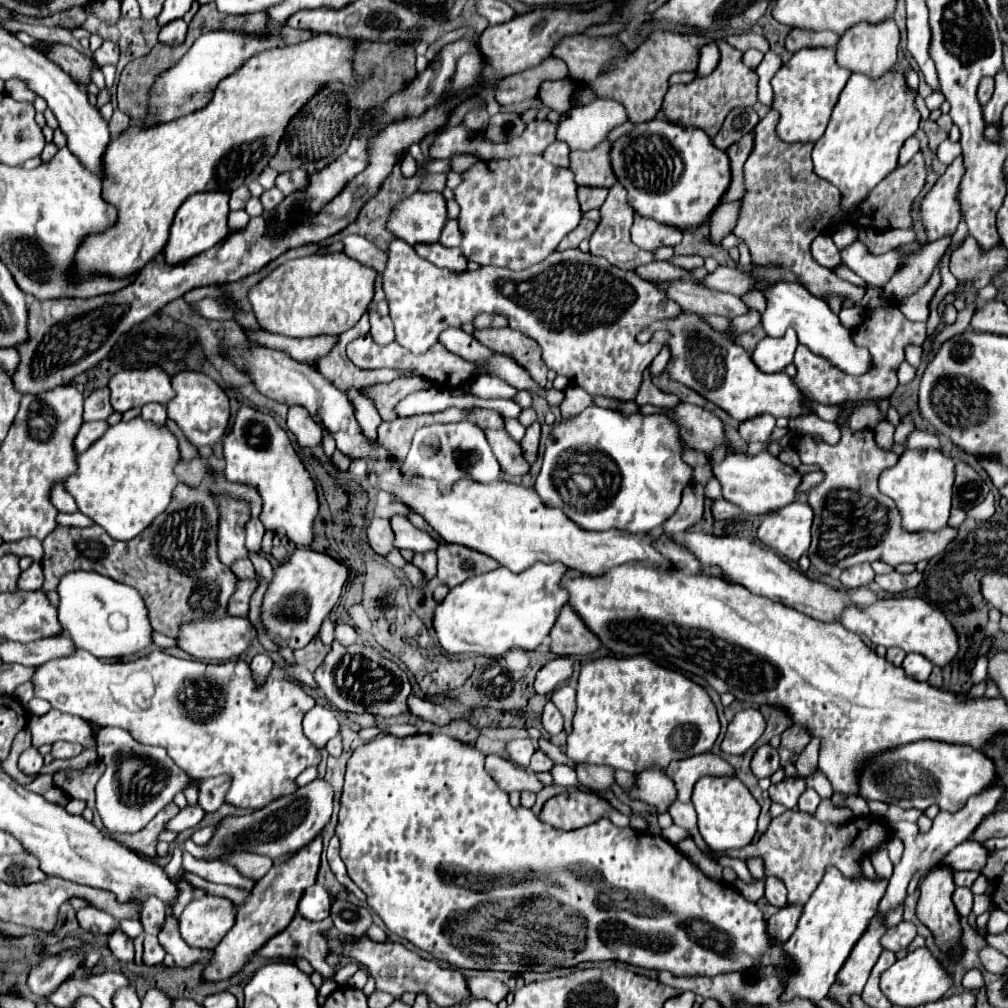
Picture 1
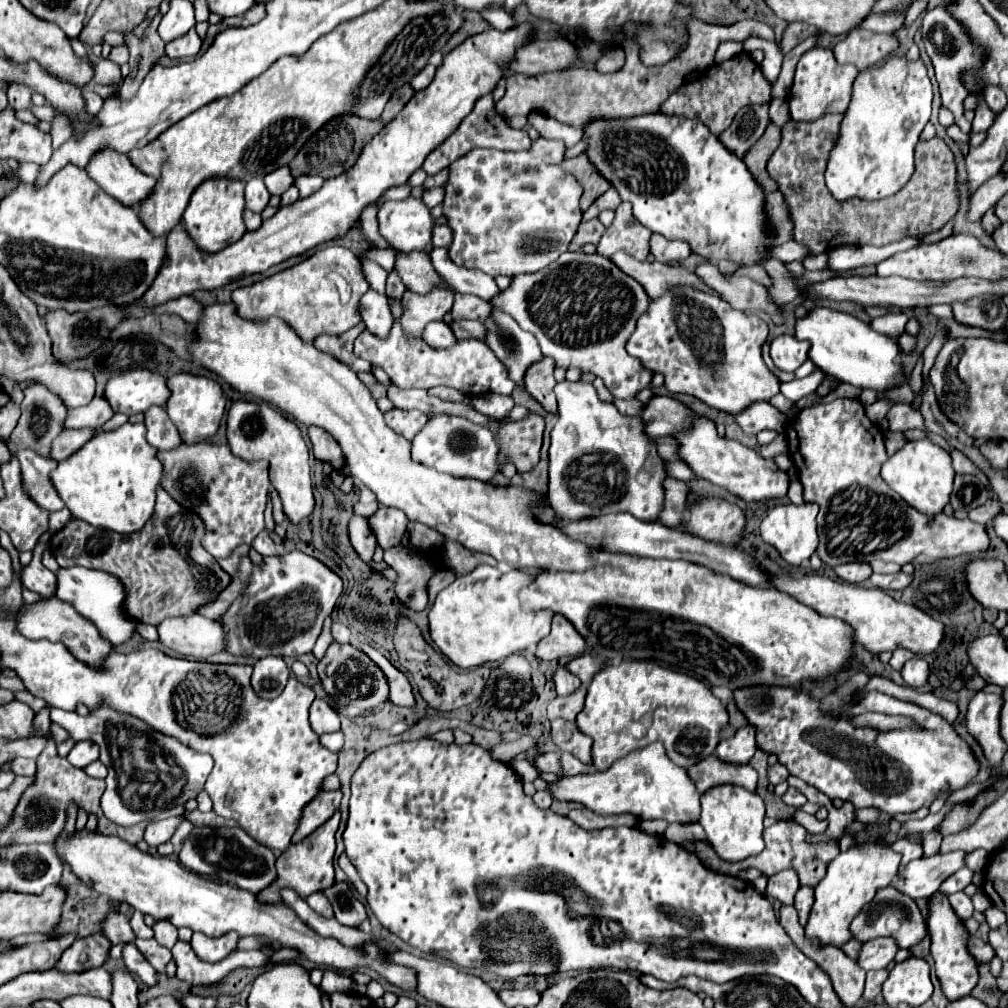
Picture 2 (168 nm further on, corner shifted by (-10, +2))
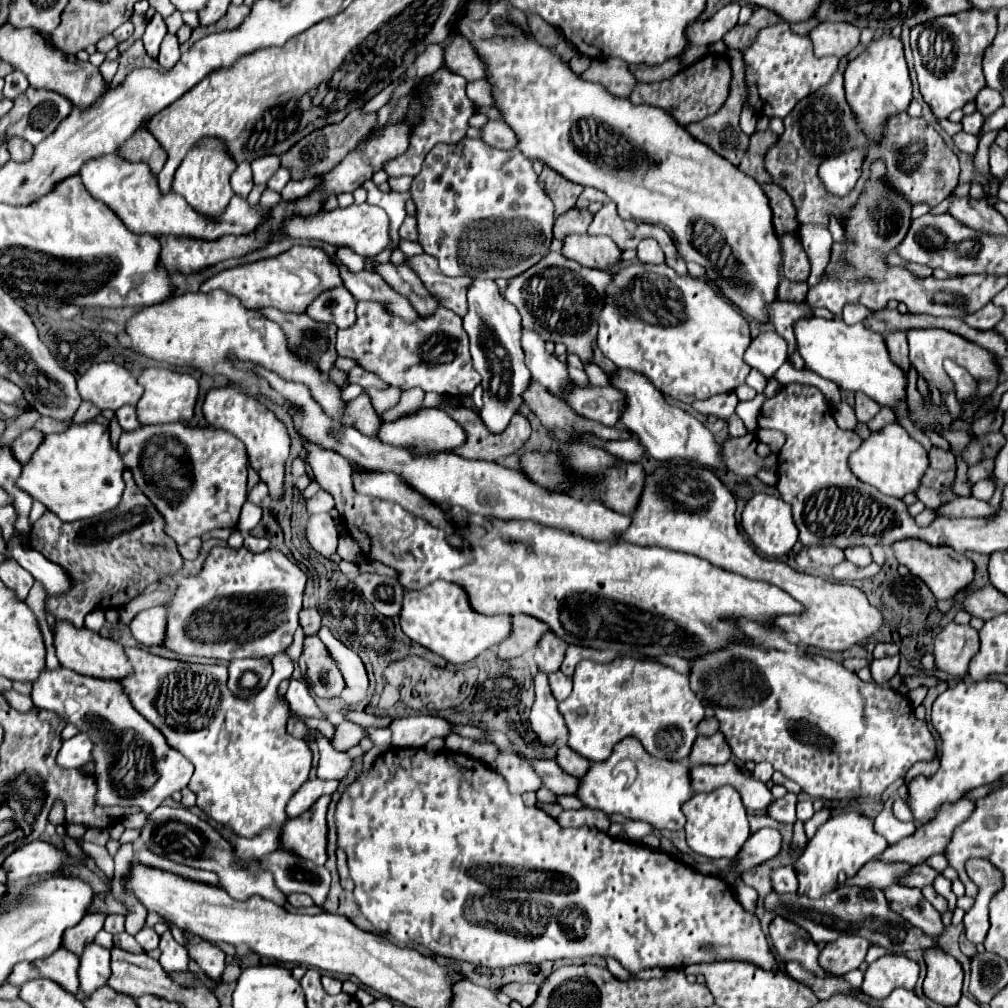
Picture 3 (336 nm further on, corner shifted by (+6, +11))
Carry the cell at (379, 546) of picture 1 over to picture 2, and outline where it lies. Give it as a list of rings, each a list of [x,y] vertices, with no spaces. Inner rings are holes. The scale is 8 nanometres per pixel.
[[[352,517],[348,521],[348,535],[350,535],[350,545],[356,551],[356,555],[362,561],[372,561],[374,549],[376,549],[376,537],[372,535],[366,517]]]

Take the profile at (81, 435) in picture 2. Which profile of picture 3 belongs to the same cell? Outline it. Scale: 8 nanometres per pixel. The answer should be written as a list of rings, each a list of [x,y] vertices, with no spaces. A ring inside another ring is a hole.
[[[26,430],[12,442],[12,450],[16,450],[16,458],[20,458],[20,462],[24,464],[28,462],[28,458],[32,458],[32,454],[42,444],[42,440],[44,434],[40,430]]]

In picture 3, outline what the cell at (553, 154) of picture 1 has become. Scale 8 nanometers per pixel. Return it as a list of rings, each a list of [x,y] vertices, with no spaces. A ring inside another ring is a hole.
[[[490,120],[484,126],[482,140],[502,150],[514,150],[518,146],[518,136],[514,134],[514,130],[508,130],[508,126],[504,126],[504,122],[498,122],[498,120]]]

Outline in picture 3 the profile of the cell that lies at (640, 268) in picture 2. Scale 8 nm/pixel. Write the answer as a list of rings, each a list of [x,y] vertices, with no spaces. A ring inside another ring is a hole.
[[[568,234],[568,238],[564,238],[562,254],[592,268],[614,268],[622,262],[620,248],[608,236]]]

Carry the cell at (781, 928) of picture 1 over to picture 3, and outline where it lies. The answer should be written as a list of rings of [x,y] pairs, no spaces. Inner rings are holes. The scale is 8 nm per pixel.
[[[784,866],[772,872],[772,886],[778,894],[792,894],[798,890],[798,878],[792,866]]]

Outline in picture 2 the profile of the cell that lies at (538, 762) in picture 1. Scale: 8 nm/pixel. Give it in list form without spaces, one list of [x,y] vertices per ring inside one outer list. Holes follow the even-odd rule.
[[[562,753],[562,767],[564,767],[566,775],[582,775],[582,773],[592,771],[592,765],[586,765],[586,763],[582,763],[580,759],[576,759],[574,755],[568,755],[568,753]]]

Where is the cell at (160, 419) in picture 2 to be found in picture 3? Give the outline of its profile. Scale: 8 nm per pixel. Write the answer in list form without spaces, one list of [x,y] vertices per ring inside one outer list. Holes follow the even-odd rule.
[[[130,404],[118,408],[116,418],[118,418],[118,422],[120,422],[124,432],[132,432],[132,430],[138,430],[142,426],[138,416],[136,416],[136,406],[130,406]]]

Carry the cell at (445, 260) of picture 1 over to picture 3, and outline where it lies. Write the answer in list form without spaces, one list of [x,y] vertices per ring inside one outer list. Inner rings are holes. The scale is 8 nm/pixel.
[[[472,278],[468,286],[468,314],[464,316],[464,330],[470,336],[474,368],[482,376],[480,384],[484,388],[484,406],[480,410],[480,418],[492,432],[502,432],[512,414],[524,404],[522,392],[530,382],[530,370],[526,368],[524,350],[520,344],[520,314],[504,300],[494,280]]]

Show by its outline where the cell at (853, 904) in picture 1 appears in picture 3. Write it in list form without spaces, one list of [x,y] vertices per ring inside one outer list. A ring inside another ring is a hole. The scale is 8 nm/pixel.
[[[844,812],[832,816],[826,824],[822,824],[816,832],[816,836],[808,842],[802,856],[794,862],[794,870],[800,882],[798,894],[808,898],[822,898],[824,894],[838,890],[842,884],[838,880],[840,874],[846,878],[854,878],[858,870],[872,858],[876,858],[880,852],[888,848],[888,842],[884,836],[874,832],[874,822],[858,812]]]

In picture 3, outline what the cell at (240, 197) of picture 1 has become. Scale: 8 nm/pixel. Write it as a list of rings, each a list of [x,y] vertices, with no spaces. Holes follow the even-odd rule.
[[[238,164],[238,168],[234,170],[234,174],[232,174],[232,178],[230,178],[230,184],[232,184],[232,190],[234,190],[238,196],[246,198],[246,196],[250,194],[252,186],[254,186],[254,182],[252,182],[252,172],[250,172],[250,164]]]

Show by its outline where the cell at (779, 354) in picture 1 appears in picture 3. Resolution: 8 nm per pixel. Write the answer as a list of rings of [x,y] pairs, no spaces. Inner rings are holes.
[[[760,332],[746,348],[744,360],[770,378],[788,360],[788,342],[776,332]]]

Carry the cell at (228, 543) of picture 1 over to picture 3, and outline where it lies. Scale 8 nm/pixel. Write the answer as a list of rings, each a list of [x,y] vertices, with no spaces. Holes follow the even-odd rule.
[[[180,424],[142,426],[134,432],[122,432],[118,450],[126,468],[132,470],[140,490],[156,504],[168,522],[168,534],[176,544],[186,544],[190,538],[200,538],[216,528],[236,528],[242,504],[246,502],[248,452],[246,446],[232,434],[216,428],[188,428]]]

